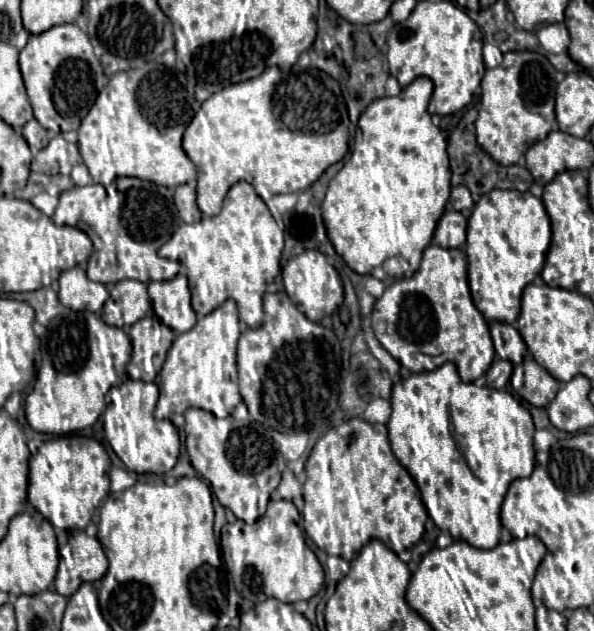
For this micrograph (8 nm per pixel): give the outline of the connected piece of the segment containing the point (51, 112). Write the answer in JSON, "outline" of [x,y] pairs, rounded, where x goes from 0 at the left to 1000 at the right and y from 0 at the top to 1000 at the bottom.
{"outline":[[[126,36],[93,40],[66,55],[49,55],[45,71],[32,84],[32,106],[39,116],[39,128],[45,138],[45,151],[49,151],[59,189],[89,211],[130,204],[133,192],[146,182],[146,173],[153,173],[153,166],[160,163],[163,147],[180,135],[180,122],[173,116],[170,97],[157,84],[150,59]]]}

